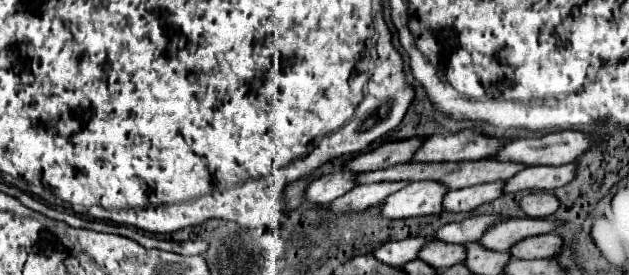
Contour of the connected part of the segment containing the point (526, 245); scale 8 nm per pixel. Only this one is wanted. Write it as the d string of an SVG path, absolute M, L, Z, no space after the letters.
M534 235L530 239L518 241L512 249L510 255L518 259L550 259L552 255L558 253L562 241L558 235Z

